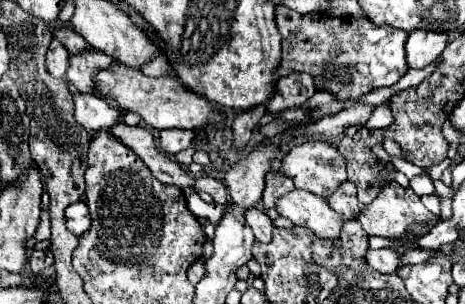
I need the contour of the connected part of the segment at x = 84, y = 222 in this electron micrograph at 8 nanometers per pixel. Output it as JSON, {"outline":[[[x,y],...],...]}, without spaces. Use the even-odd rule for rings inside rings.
{"outline":[[[73,202],[67,206],[65,210],[65,218],[67,218],[67,228],[75,234],[81,236],[85,230],[89,230],[91,226],[91,216],[89,216],[89,208],[85,202]]]}

